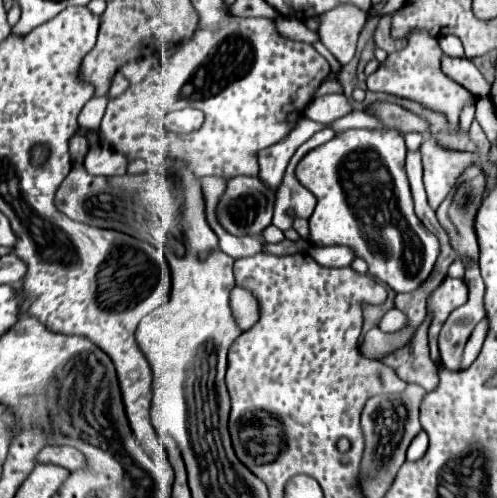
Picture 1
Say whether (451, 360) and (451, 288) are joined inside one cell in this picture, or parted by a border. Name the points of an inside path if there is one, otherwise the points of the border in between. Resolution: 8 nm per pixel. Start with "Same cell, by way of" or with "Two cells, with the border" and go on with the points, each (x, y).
Two cells, with the border (438, 363), (440, 358), (440, 351), (438, 347), (440, 331), (449, 315), (455, 309), (460, 308), (462, 305), (466, 303), (467, 289), (465, 279)

